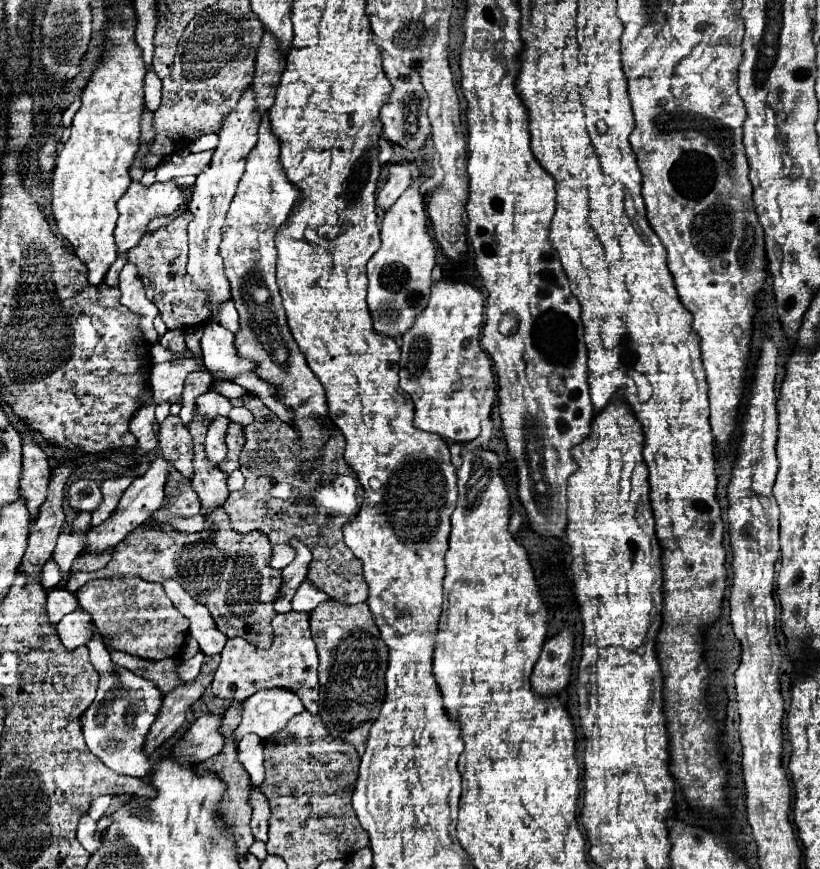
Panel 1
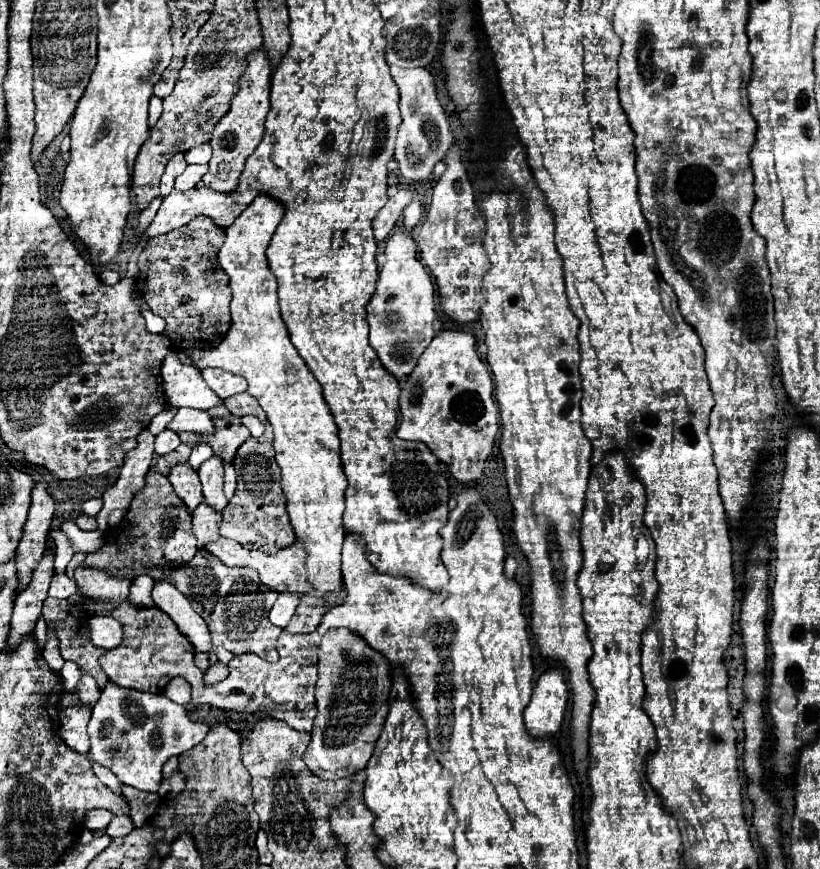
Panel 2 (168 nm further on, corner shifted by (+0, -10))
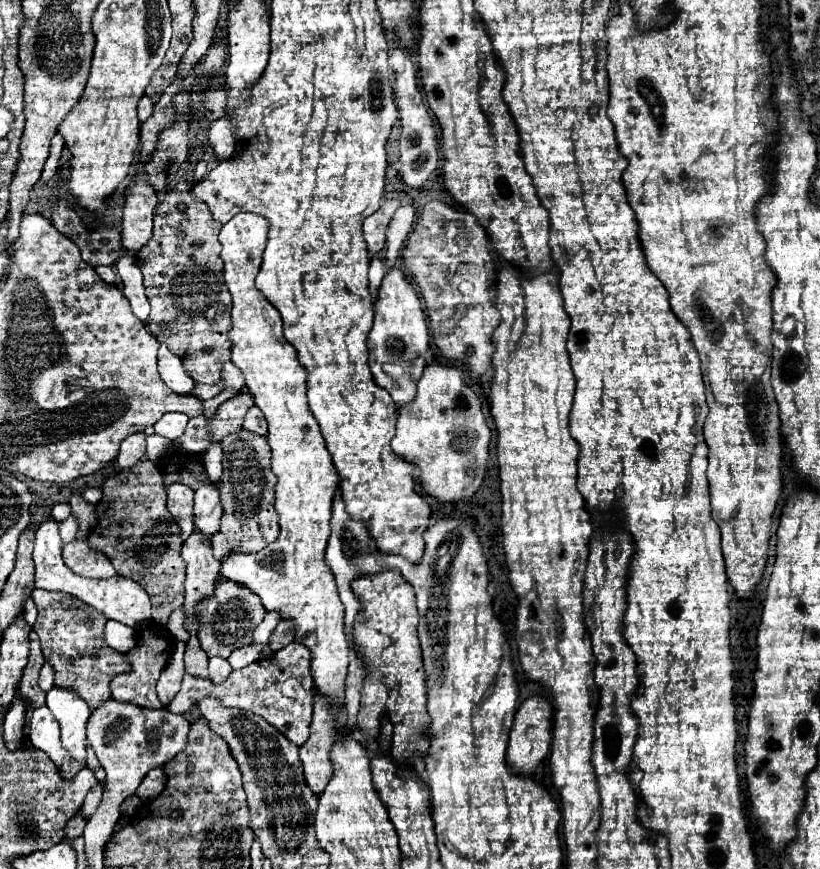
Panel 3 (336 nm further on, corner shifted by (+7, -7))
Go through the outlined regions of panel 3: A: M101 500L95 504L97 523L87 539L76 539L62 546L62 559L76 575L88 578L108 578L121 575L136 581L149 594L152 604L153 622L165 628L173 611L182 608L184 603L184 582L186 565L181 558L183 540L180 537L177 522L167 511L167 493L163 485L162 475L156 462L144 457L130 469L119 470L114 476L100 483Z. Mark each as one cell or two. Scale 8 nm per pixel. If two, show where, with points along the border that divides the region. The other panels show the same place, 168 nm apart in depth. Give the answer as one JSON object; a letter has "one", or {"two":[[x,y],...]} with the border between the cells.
{"A":{"two":[[86,539],[107,558],[116,573]]}}

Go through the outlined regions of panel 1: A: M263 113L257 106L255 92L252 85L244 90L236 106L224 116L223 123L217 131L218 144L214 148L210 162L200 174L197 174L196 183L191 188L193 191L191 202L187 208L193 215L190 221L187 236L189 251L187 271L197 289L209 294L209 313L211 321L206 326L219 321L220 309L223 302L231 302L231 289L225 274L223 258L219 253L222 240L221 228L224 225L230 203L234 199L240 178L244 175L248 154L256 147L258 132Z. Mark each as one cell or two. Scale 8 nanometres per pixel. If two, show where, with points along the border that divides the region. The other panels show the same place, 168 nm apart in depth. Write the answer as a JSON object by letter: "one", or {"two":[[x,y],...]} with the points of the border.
{"A":"one"}

